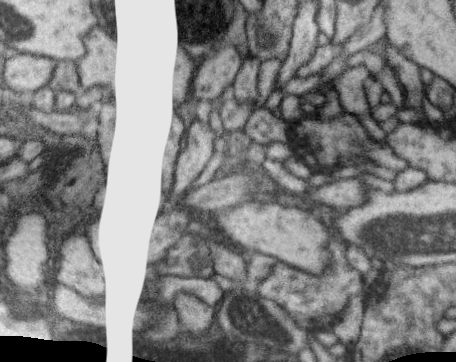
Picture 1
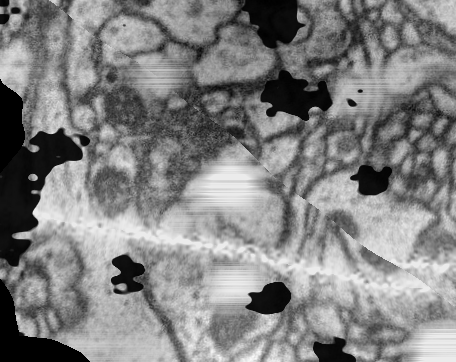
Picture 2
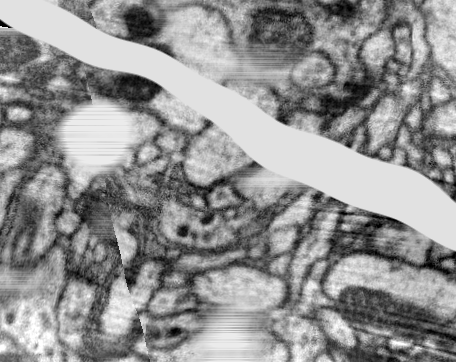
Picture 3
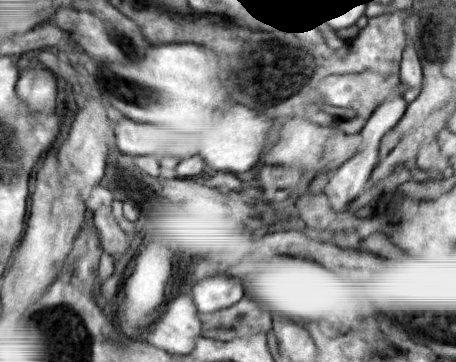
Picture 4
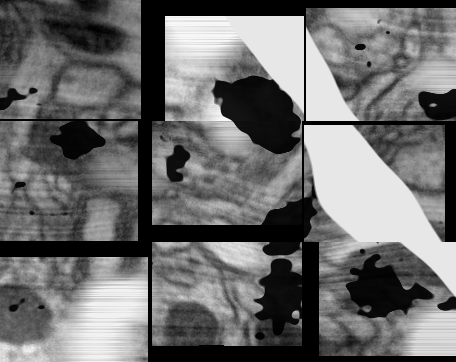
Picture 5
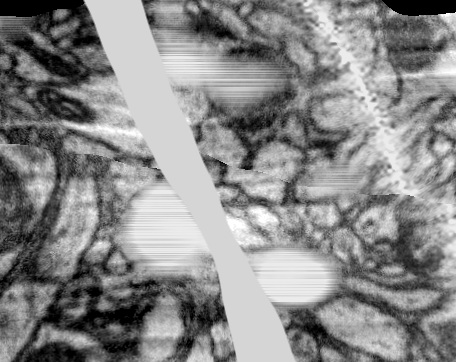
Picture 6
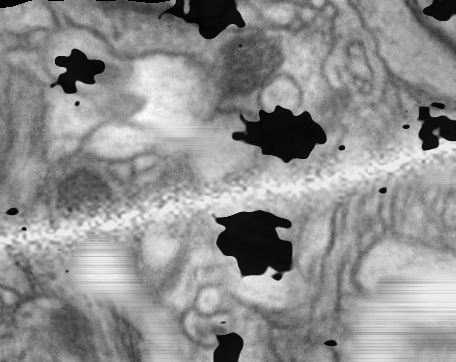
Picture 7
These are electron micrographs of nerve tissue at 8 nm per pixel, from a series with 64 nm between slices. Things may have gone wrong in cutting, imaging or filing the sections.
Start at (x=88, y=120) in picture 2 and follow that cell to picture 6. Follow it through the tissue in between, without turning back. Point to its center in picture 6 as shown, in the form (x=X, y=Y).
(x=98, y=255)

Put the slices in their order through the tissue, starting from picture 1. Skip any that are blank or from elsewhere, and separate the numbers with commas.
1, 6, 4, 5, 3, 7, 2

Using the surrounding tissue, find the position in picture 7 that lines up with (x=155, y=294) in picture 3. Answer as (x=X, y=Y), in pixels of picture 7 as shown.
(x=200, y=292)

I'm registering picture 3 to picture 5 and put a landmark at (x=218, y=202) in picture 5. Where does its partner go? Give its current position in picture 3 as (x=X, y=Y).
(x=227, y=252)

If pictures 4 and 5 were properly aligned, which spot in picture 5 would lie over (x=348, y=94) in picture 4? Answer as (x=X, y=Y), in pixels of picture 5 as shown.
(x=345, y=55)

